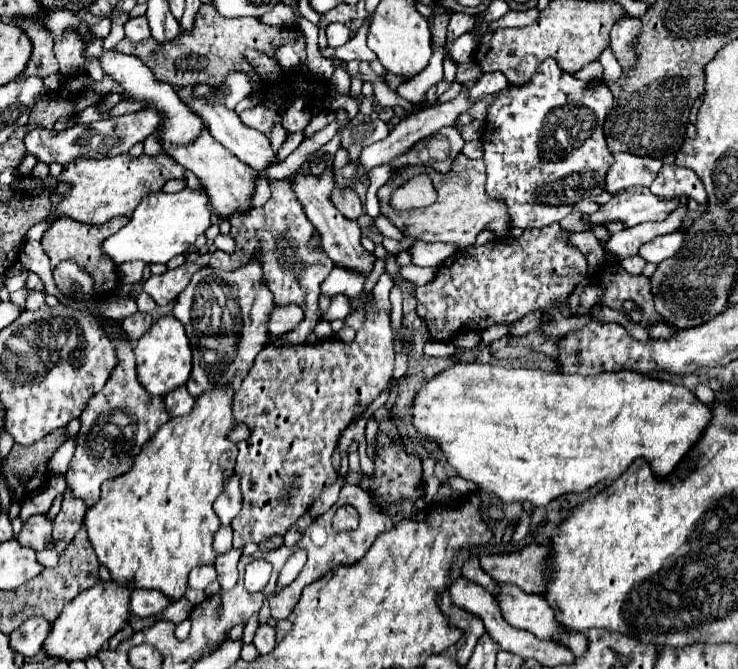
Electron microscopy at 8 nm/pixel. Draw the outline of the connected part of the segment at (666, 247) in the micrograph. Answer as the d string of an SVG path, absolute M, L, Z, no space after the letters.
M684 230L680 232L672 232L672 234L664 234L654 238L652 242L640 246L640 256L648 262L660 264L660 260L668 260L672 256L676 256L676 252L680 252L684 244Z

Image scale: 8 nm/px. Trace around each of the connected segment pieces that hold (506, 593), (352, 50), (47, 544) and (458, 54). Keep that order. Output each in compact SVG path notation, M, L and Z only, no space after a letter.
M500 584L500 610L508 624L532 632L540 640L554 640L554 634L568 632L558 624L544 594L526 594L510 584Z
M370 18L364 19L363 25L358 28L358 32L356 32L356 36L350 40L350 42L346 42L344 46L340 46L340 48L336 48L336 50L332 50L332 48L324 48L322 50L322 54L326 56L326 58L340 58L340 60L346 60L346 62L350 62L350 60L374 60L376 56L374 56L374 52L366 46L366 35L368 35Z
M42 514L32 516L22 526L18 540L20 540L22 546L30 546L34 550L52 548L56 544L56 540L52 540L52 522L46 516L42 516Z
M466 32L464 36L456 38L450 44L450 52L448 52L457 63L467 63L472 61L474 52L474 32Z

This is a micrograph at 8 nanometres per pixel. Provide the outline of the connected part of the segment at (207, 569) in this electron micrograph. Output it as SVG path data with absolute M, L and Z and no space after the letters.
M198 566L190 572L188 576L188 588L194 590L204 590L212 580L216 580L216 570L214 566Z

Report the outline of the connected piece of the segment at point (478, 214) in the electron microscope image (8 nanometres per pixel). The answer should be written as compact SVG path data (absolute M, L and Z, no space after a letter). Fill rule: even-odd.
M462 152L454 158L452 162L452 170L442 174L430 166L408 166L406 170L398 170L392 174L392 178L378 190L378 200L380 200L380 208L382 214L388 216L402 234L406 236L414 236L418 240L424 242L452 242L458 244L458 248L468 248L476 242L478 232L482 232L484 228L492 230L498 238L500 236L508 236L510 228L508 228L508 210L504 208L504 204L500 204L498 200L488 200L486 188L486 172L484 172L484 162L482 160L470 160L468 156L464 156ZM416 174L428 174L434 182L434 188L438 192L438 198L432 206L428 208L420 208L420 210L410 210L410 212L398 212L390 206L390 196L404 186L412 176Z

